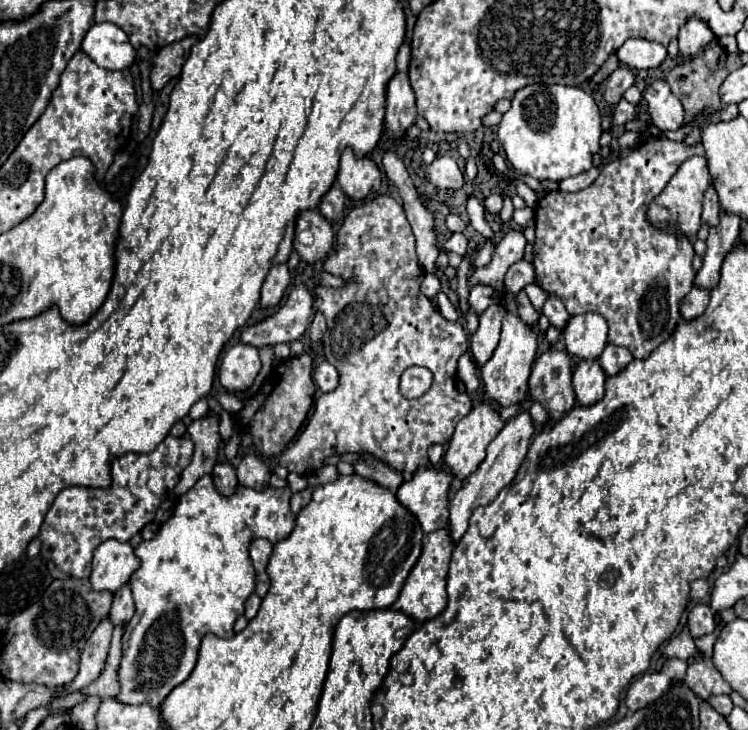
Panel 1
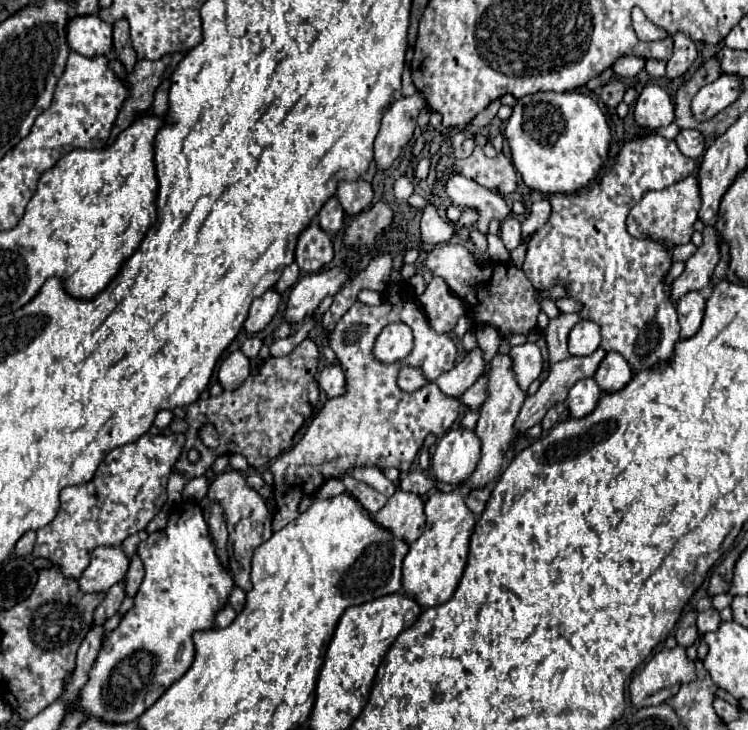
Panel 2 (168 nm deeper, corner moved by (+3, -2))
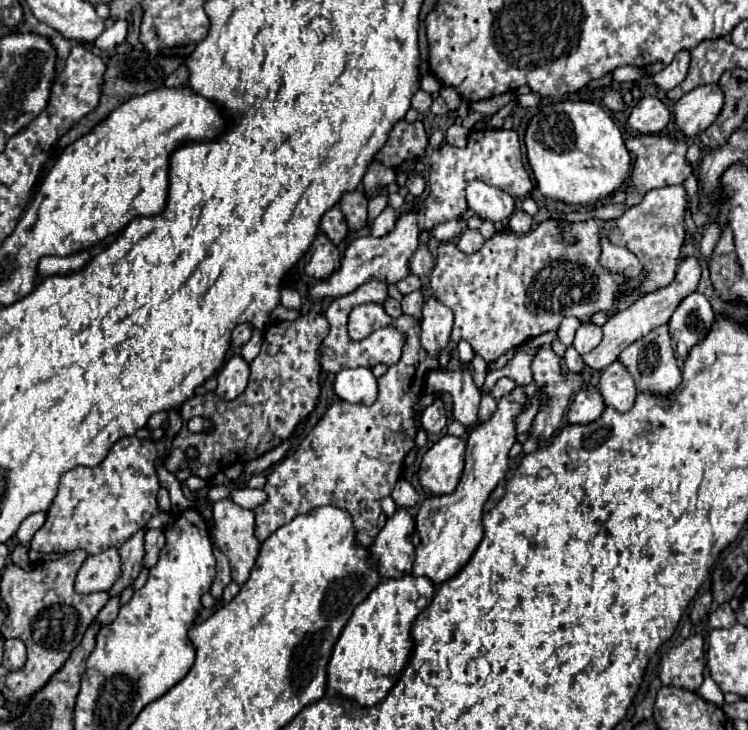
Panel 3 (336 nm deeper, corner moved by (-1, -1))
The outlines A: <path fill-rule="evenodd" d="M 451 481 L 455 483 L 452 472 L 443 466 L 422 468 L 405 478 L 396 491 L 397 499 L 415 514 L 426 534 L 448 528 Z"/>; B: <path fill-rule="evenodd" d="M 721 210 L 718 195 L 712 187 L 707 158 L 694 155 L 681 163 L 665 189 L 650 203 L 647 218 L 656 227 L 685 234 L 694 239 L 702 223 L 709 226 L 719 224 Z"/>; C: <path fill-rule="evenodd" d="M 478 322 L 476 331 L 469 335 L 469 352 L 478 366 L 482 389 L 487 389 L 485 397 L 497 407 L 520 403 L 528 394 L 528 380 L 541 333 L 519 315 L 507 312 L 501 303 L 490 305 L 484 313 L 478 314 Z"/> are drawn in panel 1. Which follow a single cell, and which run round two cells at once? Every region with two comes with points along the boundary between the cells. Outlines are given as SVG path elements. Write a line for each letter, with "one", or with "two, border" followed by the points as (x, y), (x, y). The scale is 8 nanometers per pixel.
A: one
B: two, border (711, 186), (704, 192), (702, 198), (700, 212), (702, 222)
C: two, border (507, 312), (501, 322), (500, 336), (496, 347), (491, 356), (478, 366)

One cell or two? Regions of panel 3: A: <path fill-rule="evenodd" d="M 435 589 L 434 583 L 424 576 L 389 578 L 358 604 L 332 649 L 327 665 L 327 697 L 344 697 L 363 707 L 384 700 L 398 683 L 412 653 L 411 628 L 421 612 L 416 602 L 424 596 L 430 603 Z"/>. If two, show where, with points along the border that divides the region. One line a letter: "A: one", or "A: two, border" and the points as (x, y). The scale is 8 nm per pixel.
A: one

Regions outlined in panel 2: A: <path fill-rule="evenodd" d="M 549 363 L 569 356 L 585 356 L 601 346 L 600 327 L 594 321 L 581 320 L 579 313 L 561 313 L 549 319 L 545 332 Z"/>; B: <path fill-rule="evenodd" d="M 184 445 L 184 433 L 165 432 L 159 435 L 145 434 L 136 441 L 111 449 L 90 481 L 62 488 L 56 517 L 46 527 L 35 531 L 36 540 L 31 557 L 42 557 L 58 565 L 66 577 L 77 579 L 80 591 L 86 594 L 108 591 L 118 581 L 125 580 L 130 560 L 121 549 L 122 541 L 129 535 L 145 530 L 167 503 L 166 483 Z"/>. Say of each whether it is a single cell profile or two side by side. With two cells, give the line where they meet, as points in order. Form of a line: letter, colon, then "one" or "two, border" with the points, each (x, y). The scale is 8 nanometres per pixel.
A: two, border (581, 320), (567, 335), (566, 344), (570, 355)
B: two, border (120, 547), (98, 546), (91, 553), (89, 562), (78, 579)

